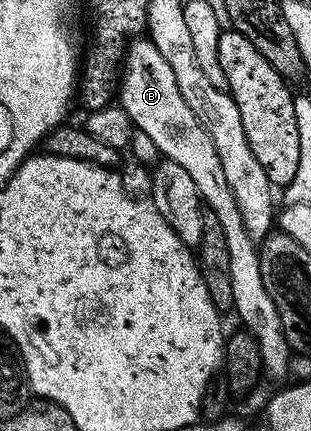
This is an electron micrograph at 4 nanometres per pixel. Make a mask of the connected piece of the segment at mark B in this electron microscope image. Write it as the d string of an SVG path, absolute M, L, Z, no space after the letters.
M135 39L128 44L121 66L117 101L129 115L132 126L153 139L166 160L185 167L193 183L197 183L204 206L215 214L217 223L221 223L221 231L225 231L225 247L229 247L229 279L233 279L233 313L239 316L239 325L257 341L263 369L275 377L286 378L293 350L285 339L281 315L277 315L277 307L273 307L273 299L269 299L269 291L265 291L263 286L257 242L245 231L245 223L241 223L241 211L233 199L233 193L229 191L229 183L225 183L225 171L221 171L221 159L217 159L213 139L209 139L189 103L181 99L173 70L150 39Z

